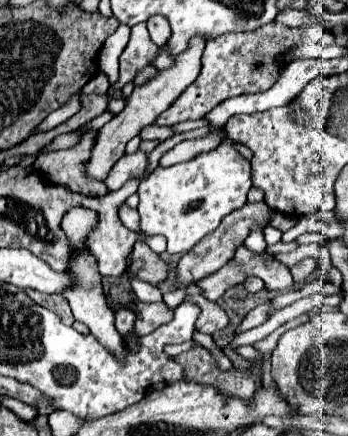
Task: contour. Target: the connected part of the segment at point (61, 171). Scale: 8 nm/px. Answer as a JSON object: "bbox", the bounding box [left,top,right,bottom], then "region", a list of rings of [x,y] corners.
{"bbox":[34,133,110,197],"region":[[[88,133],[80,139],[80,143],[66,151],[52,151],[42,153],[34,161],[34,169],[42,173],[42,177],[50,179],[56,185],[68,185],[68,189],[93,197],[104,197],[110,191],[106,185],[96,179],[90,179],[84,175],[84,163],[90,157],[90,147],[96,133]]]}

